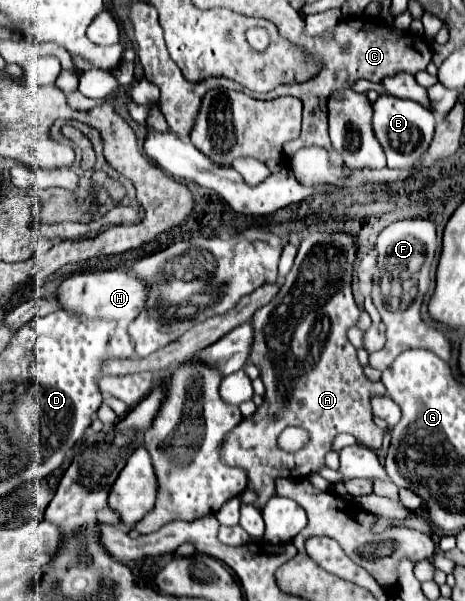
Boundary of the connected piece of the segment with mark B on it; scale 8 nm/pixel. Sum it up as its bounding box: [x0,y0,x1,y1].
[374,95,436,169]

